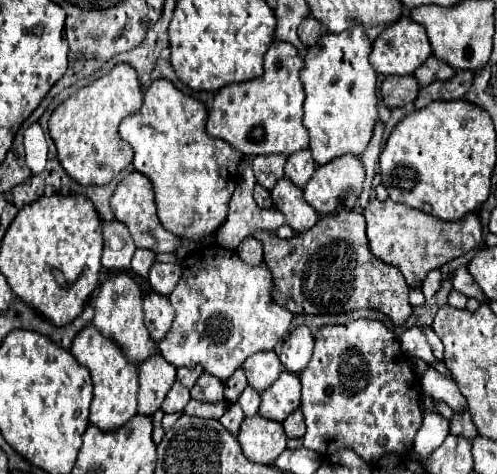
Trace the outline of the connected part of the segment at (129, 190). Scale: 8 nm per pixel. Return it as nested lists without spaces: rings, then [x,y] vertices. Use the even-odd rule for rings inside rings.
[[[131,171],[129,175],[125,175],[125,179],[117,185],[115,195],[111,197],[111,209],[115,211],[115,219],[125,223],[127,229],[131,231],[131,237],[135,241],[137,247],[141,249],[151,249],[155,253],[169,253],[173,249],[177,249],[179,259],[185,259],[191,253],[191,243],[187,239],[179,239],[175,235],[171,235],[159,221],[157,217],[157,207],[155,207],[155,197],[153,197],[153,185],[151,181],[141,175],[139,171]],[[183,243],[183,245],[179,245]]]

